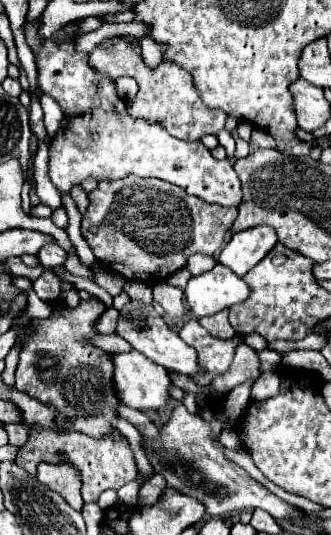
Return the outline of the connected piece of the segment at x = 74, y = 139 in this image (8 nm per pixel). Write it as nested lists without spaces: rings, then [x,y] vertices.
[[[26,22],[24,24],[26,40],[36,56],[40,88],[44,90],[44,94],[52,96],[62,106],[62,110],[66,114],[62,124],[60,124],[60,130],[56,134],[56,140],[50,146],[50,178],[60,192],[70,192],[70,188],[74,184],[80,184],[88,176],[92,176],[96,180],[118,180],[118,178],[136,174],[136,176],[152,176],[152,178],[160,178],[164,182],[176,184],[176,186],[184,188],[188,194],[198,196],[208,204],[234,206],[234,208],[240,206],[242,188],[240,188],[240,180],[238,180],[228,158],[214,160],[210,150],[202,142],[178,140],[178,138],[170,136],[160,124],[148,124],[146,120],[132,118],[126,112],[126,102],[116,96],[114,82],[88,66],[88,54],[74,50],[76,36],[66,38],[62,34],[62,30],[58,30],[50,40],[42,42],[38,38],[38,28],[40,28],[40,22],[36,22],[36,24]]]

